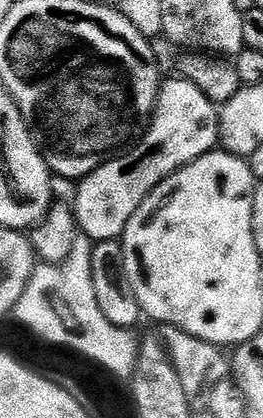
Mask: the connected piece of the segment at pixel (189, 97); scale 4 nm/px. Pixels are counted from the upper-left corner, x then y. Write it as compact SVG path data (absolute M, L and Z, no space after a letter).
M172 76L167 82L165 79L159 85L154 112L141 137L125 152L111 158L109 162L96 168L87 178L77 183L78 191L74 194L74 202L72 201L77 229L94 244L121 239L128 220L132 220L134 213L142 209L150 193L165 178L172 177L181 166L187 166L188 163L195 162L200 156L215 149L218 142L218 115L219 111L213 102L186 78Z

